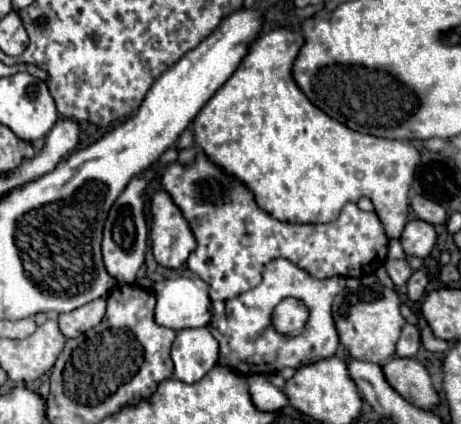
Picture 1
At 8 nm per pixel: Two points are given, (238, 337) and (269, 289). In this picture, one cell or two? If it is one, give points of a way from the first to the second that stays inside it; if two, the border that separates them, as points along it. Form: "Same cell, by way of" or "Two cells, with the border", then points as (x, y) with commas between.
Same cell, by way of (252, 329)

